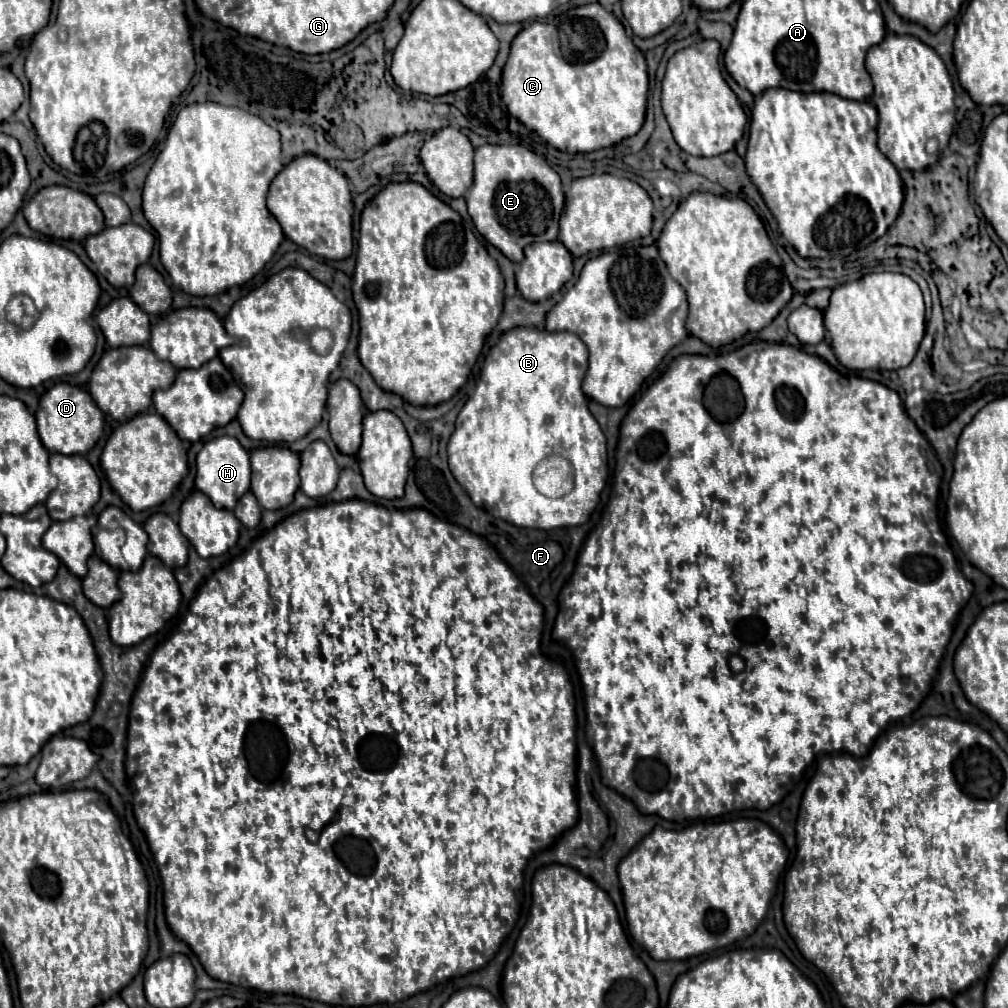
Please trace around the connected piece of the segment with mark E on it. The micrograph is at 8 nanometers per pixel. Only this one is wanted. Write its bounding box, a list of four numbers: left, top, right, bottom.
[466,145,564,261]

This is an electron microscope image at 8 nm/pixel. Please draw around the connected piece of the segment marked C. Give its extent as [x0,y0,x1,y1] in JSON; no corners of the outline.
[502,3,649,153]

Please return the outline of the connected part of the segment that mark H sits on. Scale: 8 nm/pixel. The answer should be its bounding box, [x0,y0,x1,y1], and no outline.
[194,437,250,509]

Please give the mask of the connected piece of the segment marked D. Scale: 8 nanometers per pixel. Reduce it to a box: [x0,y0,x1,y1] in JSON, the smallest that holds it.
[36,383,104,453]

